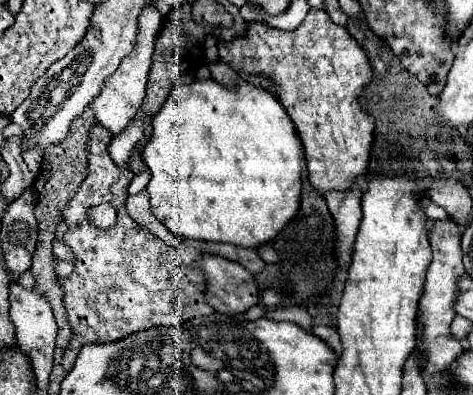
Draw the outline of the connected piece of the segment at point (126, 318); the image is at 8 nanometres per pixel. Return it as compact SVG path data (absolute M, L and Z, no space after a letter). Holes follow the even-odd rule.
M95 125L91 129L91 141L89 141L89 175L83 181L81 189L77 191L75 199L69 201L69 205L63 211L63 219L69 225L69 231L65 235L65 245L71 247L73 255L75 255L75 269L69 275L69 279L63 279L63 293L65 293L65 313L71 325L71 341L63 353L63 369L69 373L69 369L75 363L75 357L79 353L79 349L85 343L109 343L109 341L117 341L123 339L125 335L133 333L133 331L141 331L141 329L151 329L151 327L159 327L159 325L177 325L183 323L187 319L199 317L199 315L209 315L213 313L213 309L205 303L203 299L203 277L197 275L197 271L193 273L193 269L189 267L199 255L201 251L195 249L193 245L177 245L171 247L163 241L159 241L149 229L137 225L123 209L125 199L127 199L127 187L133 179L133 173L127 167L117 167L109 153L111 135L105 127ZM102 203L112 205L118 212L117 223L109 229L99 229L97 225L93 225L88 219L88 210L93 206ZM183 291L189 299L189 305L185 305L181 311L177 311L175 305L175 295Z

